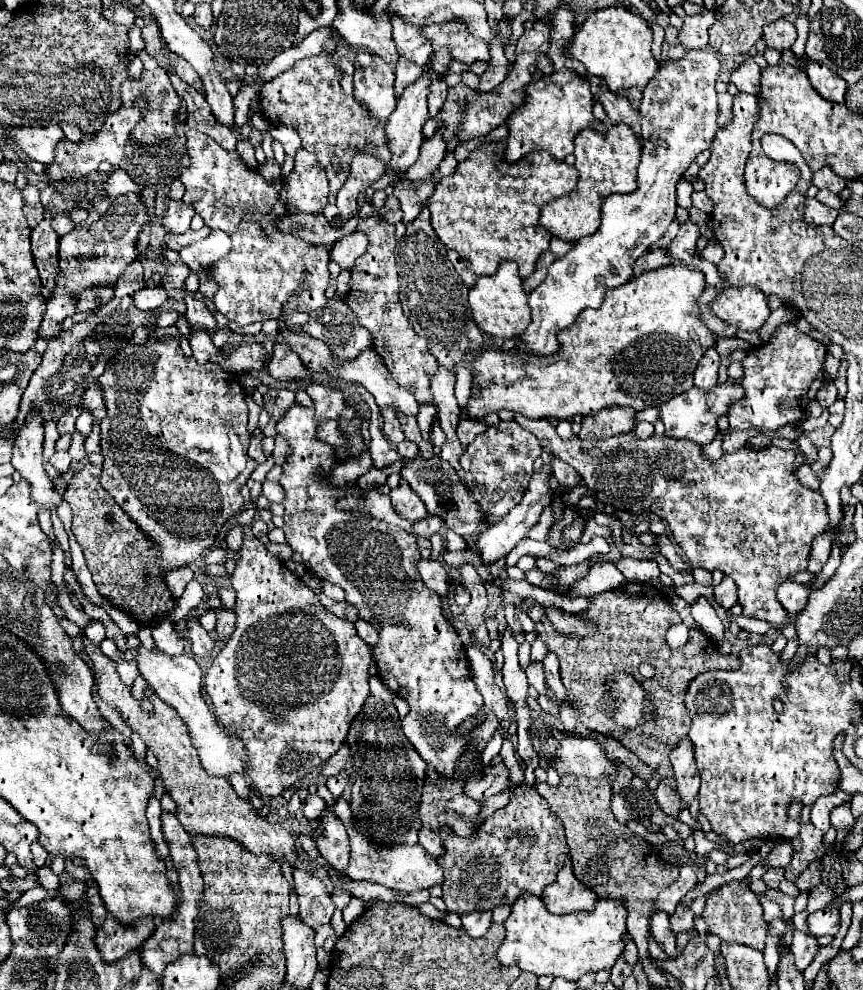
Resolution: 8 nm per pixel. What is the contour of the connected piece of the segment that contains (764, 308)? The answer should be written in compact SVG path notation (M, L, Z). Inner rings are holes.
M753 286L725 288L711 304L713 312L721 320L729 320L731 326L743 332L759 332L769 318L767 296Z

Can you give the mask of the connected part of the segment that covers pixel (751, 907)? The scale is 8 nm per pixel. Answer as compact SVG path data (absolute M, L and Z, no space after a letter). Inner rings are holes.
M733 880L729 884L723 884L715 890L709 892L707 904L703 910L703 920L707 924L707 930L717 934L725 942L737 942L751 946L755 950L765 948L765 924L763 924L763 912L761 912L761 902L755 896L755 892L749 888L747 882L743 880Z

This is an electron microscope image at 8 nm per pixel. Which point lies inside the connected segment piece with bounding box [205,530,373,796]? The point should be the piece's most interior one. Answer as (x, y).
(291, 679)

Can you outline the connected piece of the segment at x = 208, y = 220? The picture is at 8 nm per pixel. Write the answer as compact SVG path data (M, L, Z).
M187 128L185 134L189 166L181 172L181 182L185 184L183 200L195 206L207 226L229 232L233 240L229 256L211 266L213 278L219 284L219 290L213 296L215 308L231 322L249 326L267 318L279 318L285 300L301 286L305 292L301 296L299 312L321 308L327 290L327 248L311 248L297 236L281 234L275 228L275 222L289 212L321 212L321 184L327 180L325 168L321 168L321 164L313 164L313 154L299 150L295 156L295 170L289 180L267 184L261 174L247 170L235 150L223 150L211 136L193 128Z

